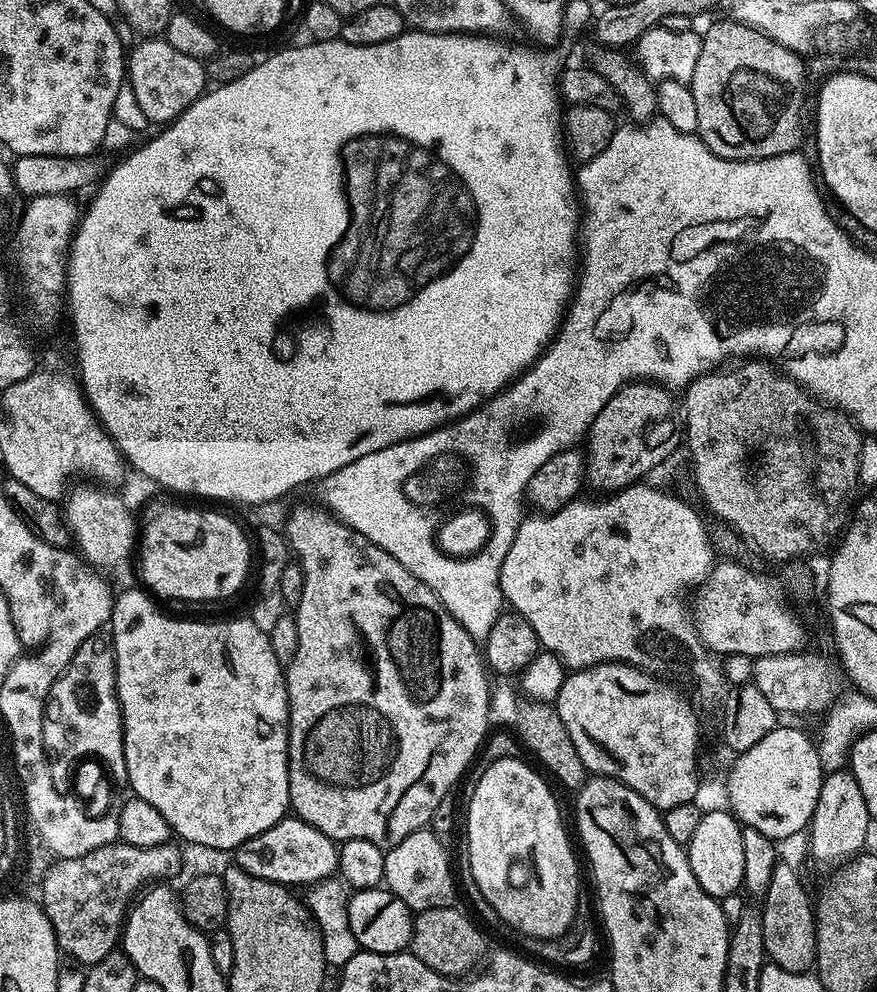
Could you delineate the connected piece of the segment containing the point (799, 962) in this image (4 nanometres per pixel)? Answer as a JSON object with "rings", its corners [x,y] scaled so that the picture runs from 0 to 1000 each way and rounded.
{"rings":[[[887,869],[878,881],[878,893],[869,900],[869,950],[871,951],[872,965],[892,978],[920,981],[930,971],[930,920],[928,907],[921,904],[917,896],[917,887],[912,879],[903,871]]]}

